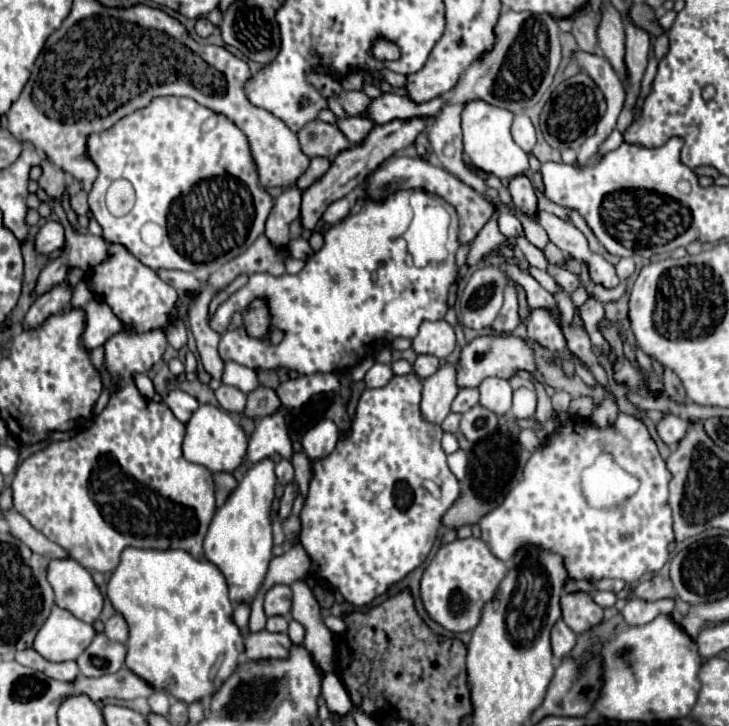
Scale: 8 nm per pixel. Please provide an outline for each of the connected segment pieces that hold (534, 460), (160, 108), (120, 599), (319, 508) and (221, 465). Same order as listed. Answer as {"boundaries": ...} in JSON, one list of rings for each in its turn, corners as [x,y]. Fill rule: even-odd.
{"boundaries":[[[[619,413],[617,427],[597,427],[589,419],[567,419],[553,435],[537,447],[523,469],[523,481],[509,491],[505,501],[479,521],[481,539],[489,545],[493,555],[507,561],[515,555],[521,545],[535,545],[565,557],[565,565],[571,579],[623,579],[627,583],[639,581],[645,573],[659,571],[669,559],[669,543],[673,543],[673,519],[669,507],[669,469],[659,455],[659,449],[649,435],[645,423],[635,415]],[[599,453],[615,453],[619,465],[635,473],[641,479],[639,491],[621,509],[591,509],[581,495],[581,471],[595,463]]],[[[155,97],[147,107],[137,109],[135,113],[117,121],[111,129],[103,133],[89,135],[87,153],[99,167],[99,177],[93,183],[89,193],[89,207],[95,215],[97,223],[103,227],[103,239],[109,243],[125,245],[141,263],[151,269],[181,269],[195,273],[201,281],[209,277],[209,273],[217,271],[229,259],[241,255],[255,237],[265,231],[265,221],[269,211],[273,209],[273,197],[259,185],[253,159],[249,157],[249,145],[245,135],[237,125],[233,125],[227,117],[213,113],[211,109],[199,105],[187,97]],[[115,179],[129,179],[137,191],[135,207],[123,215],[113,217],[103,201],[103,191],[107,191],[107,183]],[[257,203],[265,203],[265,221],[257,221],[257,229],[253,221],[257,217]],[[169,211],[193,211],[193,227],[181,231],[181,249],[173,245],[169,235],[163,237],[163,243],[157,247],[147,247],[141,239],[141,229],[145,223],[155,223],[167,231],[167,215]]],[[[127,547],[107,583],[107,597],[129,625],[125,665],[153,687],[165,689],[185,703],[193,703],[215,693],[235,671],[237,657],[243,651],[243,637],[231,619],[233,603],[227,595],[225,577],[213,563],[197,561],[187,551],[145,551]]],[[[415,373],[395,375],[379,389],[365,389],[355,411],[351,435],[341,439],[329,457],[313,465],[315,475],[301,511],[301,545],[313,565],[319,567],[319,575],[357,607],[371,603],[389,585],[401,581],[425,561],[435,543],[443,513],[459,497],[459,481],[449,471],[447,455],[441,449],[443,429],[421,417],[419,401],[421,381]],[[425,481],[433,481],[441,493],[433,495],[425,487]]],[[[201,405],[193,413],[193,417],[187,423],[187,435],[183,441],[183,455],[187,461],[205,465],[211,473],[217,473],[217,471],[231,473],[243,463],[245,453],[247,453],[245,431],[241,429],[239,423],[231,419],[231,415],[227,415],[223,409],[213,405]]]]}

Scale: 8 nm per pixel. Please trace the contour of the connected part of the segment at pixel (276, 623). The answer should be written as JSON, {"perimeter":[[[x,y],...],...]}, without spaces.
{"perimeter":[[[281,615],[269,617],[265,629],[267,629],[267,631],[277,631],[277,633],[287,633],[287,619],[281,617]]]}

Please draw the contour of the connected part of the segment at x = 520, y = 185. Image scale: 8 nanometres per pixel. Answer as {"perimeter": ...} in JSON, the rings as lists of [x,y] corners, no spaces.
{"perimeter":[[[517,175],[517,177],[511,177],[509,183],[507,183],[507,189],[515,201],[515,205],[533,221],[537,221],[537,195],[535,195],[535,189],[529,181],[529,177],[525,175]]]}

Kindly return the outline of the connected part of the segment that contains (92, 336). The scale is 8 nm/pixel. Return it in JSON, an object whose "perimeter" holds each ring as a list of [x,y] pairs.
{"perimeter":[[[93,299],[83,307],[83,311],[85,311],[85,329],[81,335],[81,345],[85,351],[101,347],[111,335],[123,331],[121,321],[113,315],[107,303]]]}

